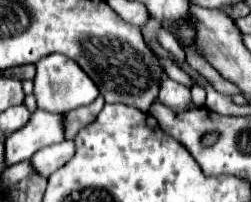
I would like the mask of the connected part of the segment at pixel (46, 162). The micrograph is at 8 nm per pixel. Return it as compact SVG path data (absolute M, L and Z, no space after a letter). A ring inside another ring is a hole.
M62 141L52 147L44 147L44 149L36 151L36 155L30 159L30 165L38 175L50 177L56 169L60 169L64 163L68 163L72 151L74 151L72 141Z

